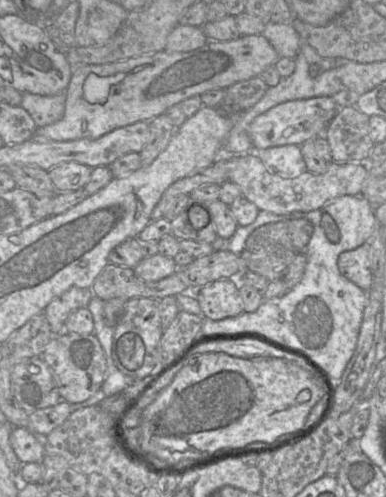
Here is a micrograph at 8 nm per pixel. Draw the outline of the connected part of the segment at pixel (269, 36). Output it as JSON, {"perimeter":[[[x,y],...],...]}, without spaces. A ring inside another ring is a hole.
{"perimeter":[[[266,21],[262,35],[274,47],[280,58],[295,59],[302,46],[302,39],[291,24]]]}

